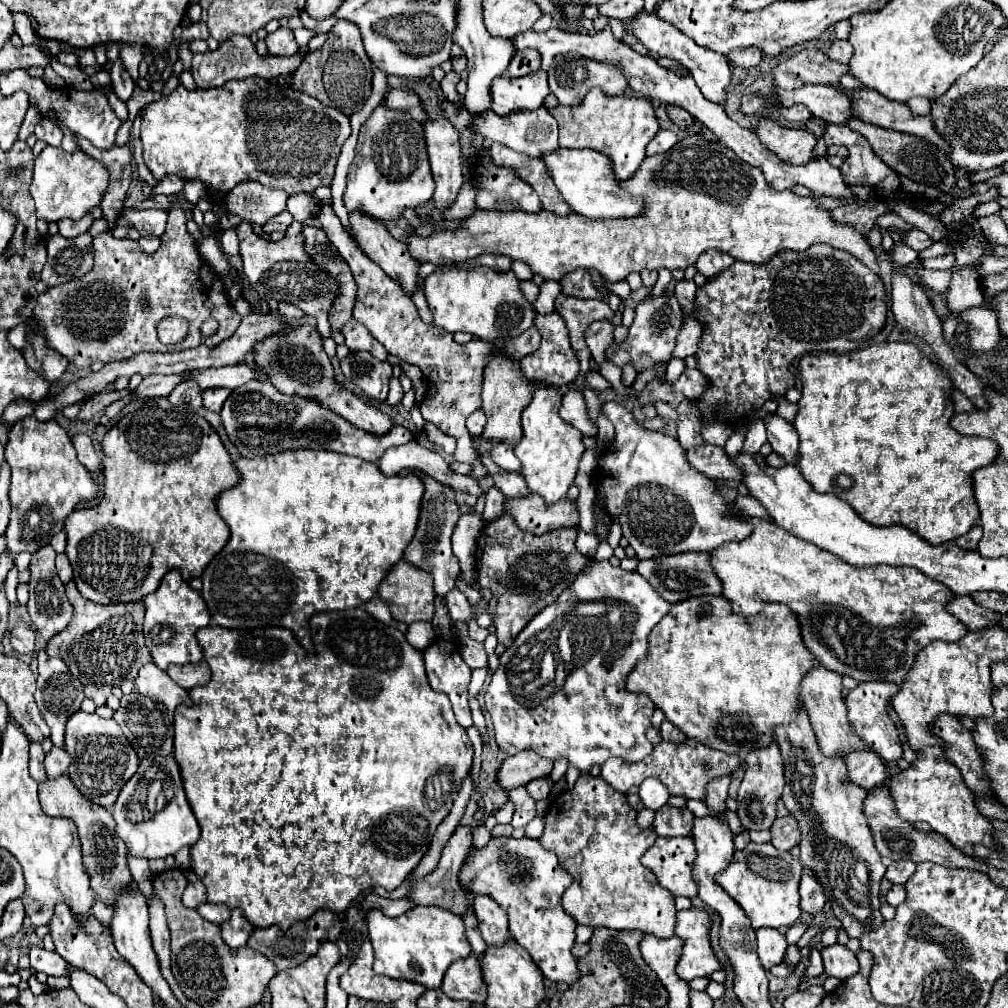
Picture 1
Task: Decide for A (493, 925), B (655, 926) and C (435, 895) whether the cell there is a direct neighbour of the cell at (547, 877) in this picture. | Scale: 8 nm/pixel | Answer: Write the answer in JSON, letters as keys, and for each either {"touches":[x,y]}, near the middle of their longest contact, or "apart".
{"A":{"touches":[500,907]},"B":{"touches":[568,873]},"C":{"touches":[460,870]}}

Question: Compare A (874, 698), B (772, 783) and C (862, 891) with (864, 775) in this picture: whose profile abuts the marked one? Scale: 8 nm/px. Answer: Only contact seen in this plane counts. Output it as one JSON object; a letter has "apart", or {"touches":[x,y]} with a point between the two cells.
{"A":{"touches":[877,754]},"B":"apart","C":{"touches":[847,776]}}

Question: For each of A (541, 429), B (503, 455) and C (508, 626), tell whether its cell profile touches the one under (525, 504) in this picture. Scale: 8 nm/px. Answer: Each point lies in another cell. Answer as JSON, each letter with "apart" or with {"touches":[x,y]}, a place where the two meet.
{"A":{"touches":[543,499]},"B":"apart","C":{"touches":[535,533]}}

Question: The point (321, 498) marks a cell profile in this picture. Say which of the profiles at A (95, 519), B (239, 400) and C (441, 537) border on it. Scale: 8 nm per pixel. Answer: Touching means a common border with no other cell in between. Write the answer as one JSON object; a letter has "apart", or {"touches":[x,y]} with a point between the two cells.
{"A":{"touches":[221,517]},"B":{"touches":[312,448]},"C":{"touches":[418,514]}}

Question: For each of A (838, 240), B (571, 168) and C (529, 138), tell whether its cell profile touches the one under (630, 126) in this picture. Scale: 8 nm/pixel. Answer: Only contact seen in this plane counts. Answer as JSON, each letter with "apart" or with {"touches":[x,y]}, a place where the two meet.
{"A":{"touches":[636,172]},"B":{"touches":[600,153]},"C":{"touches":[556,123]}}

